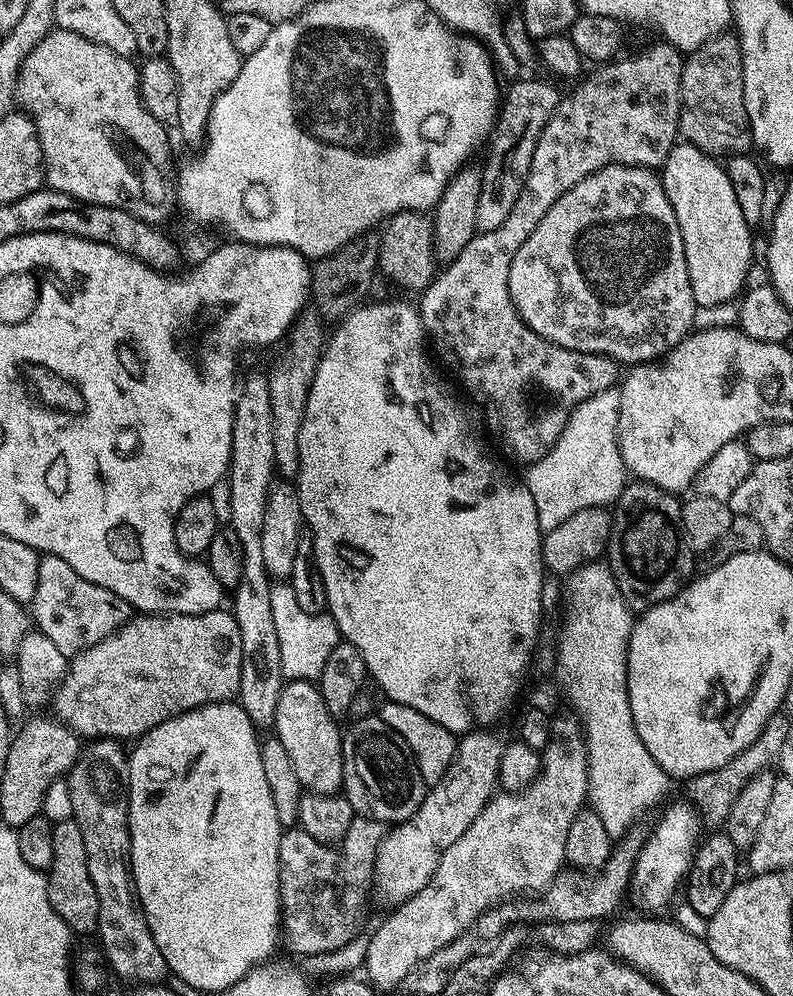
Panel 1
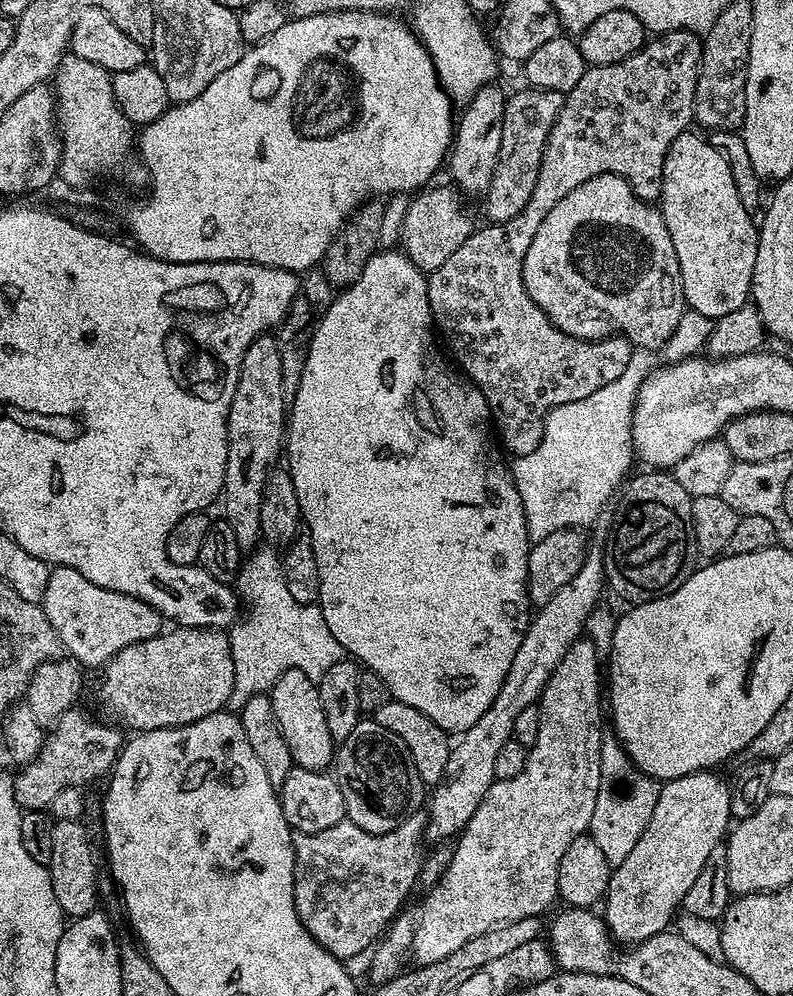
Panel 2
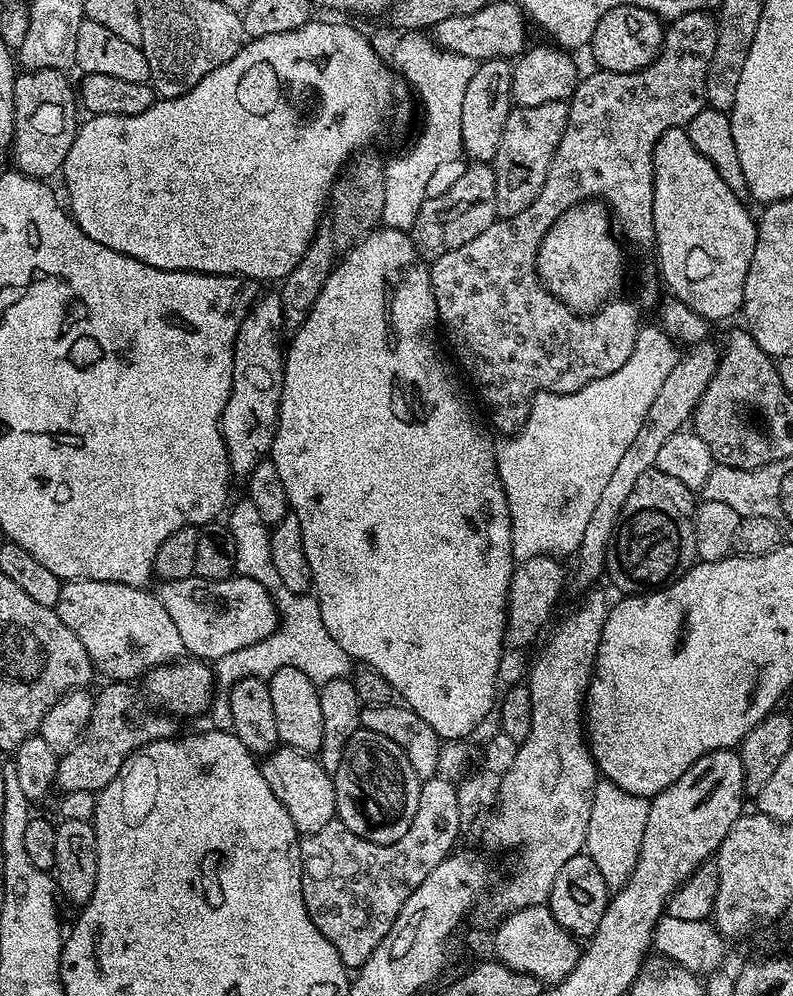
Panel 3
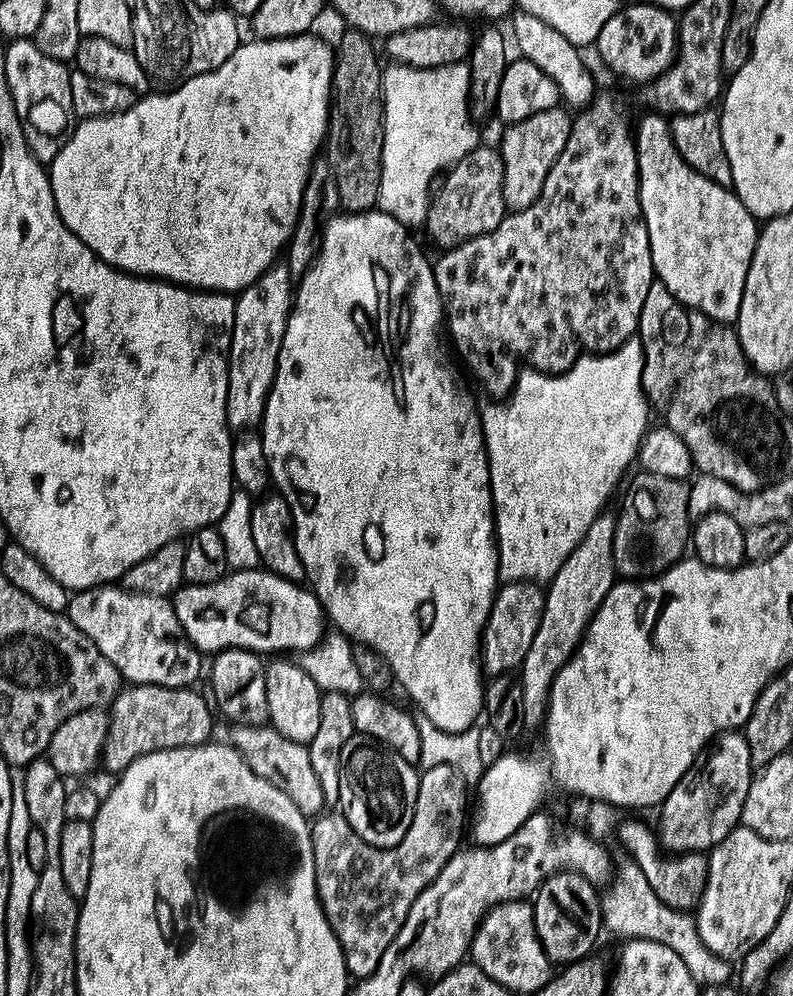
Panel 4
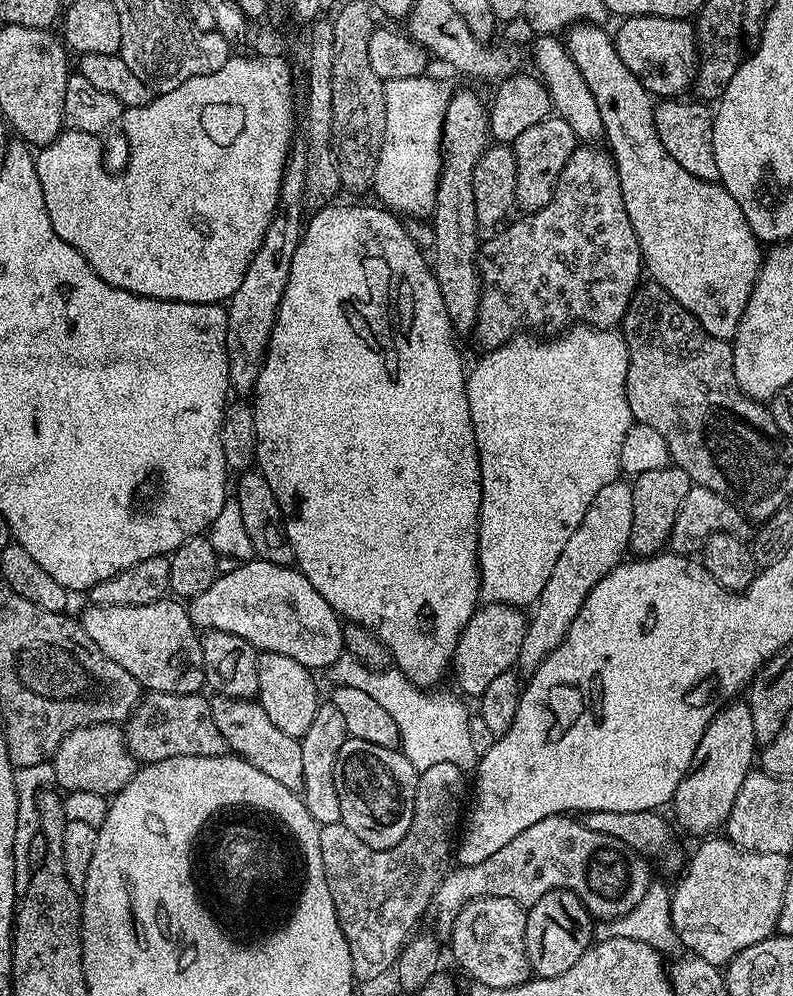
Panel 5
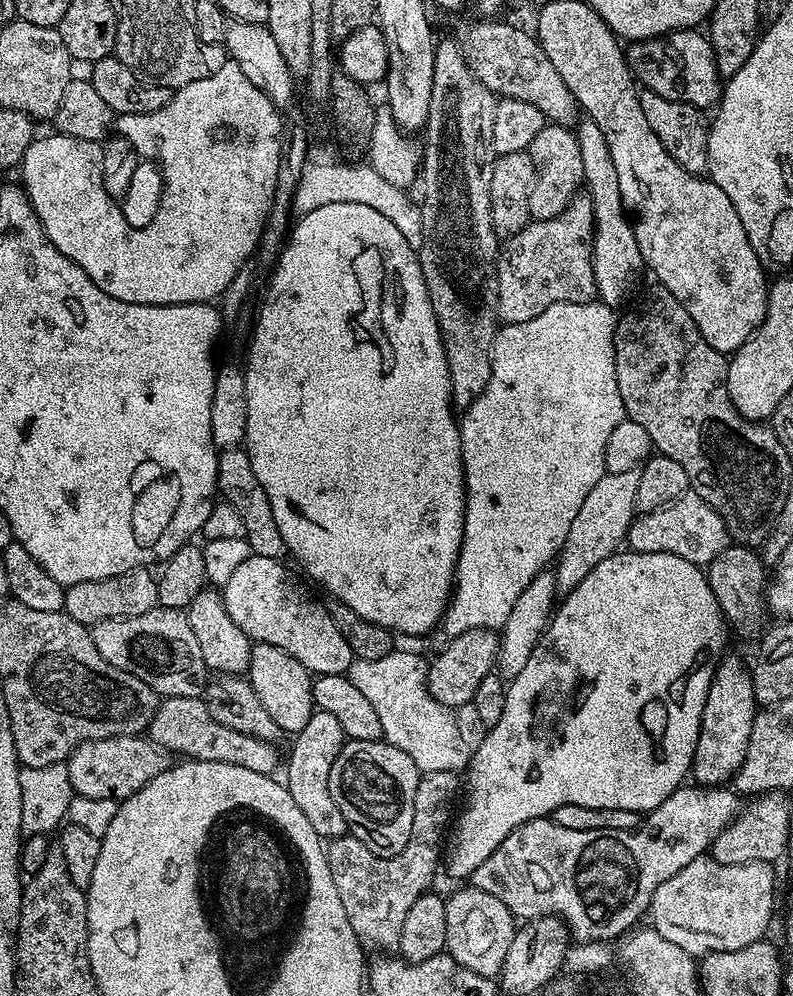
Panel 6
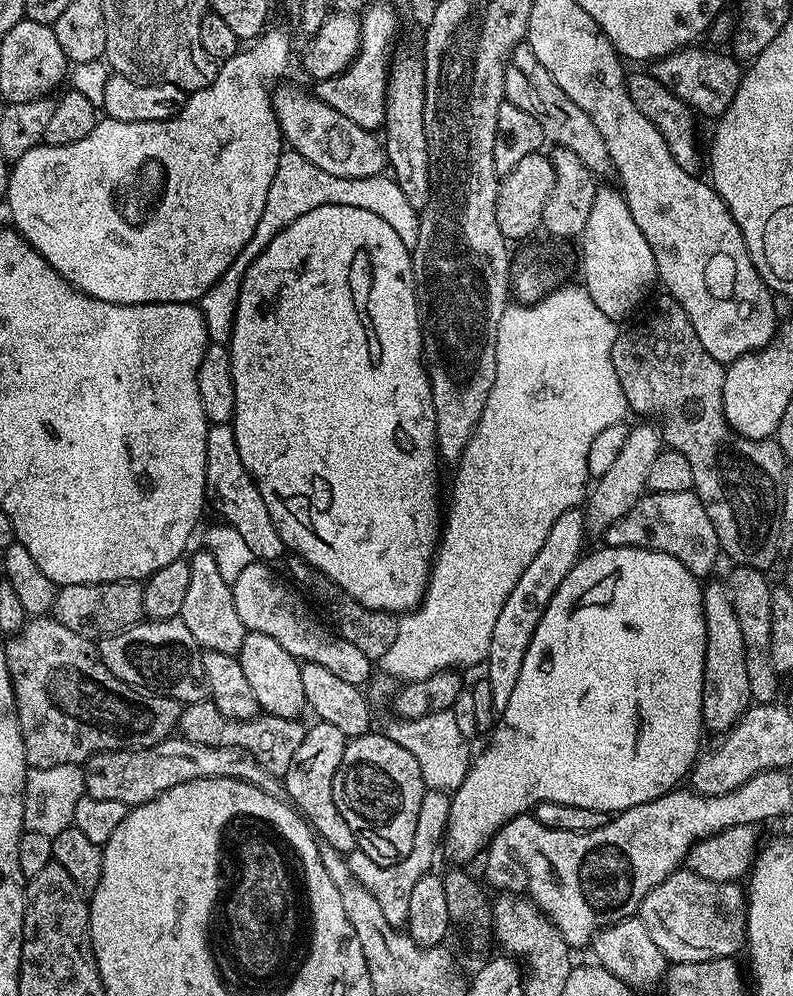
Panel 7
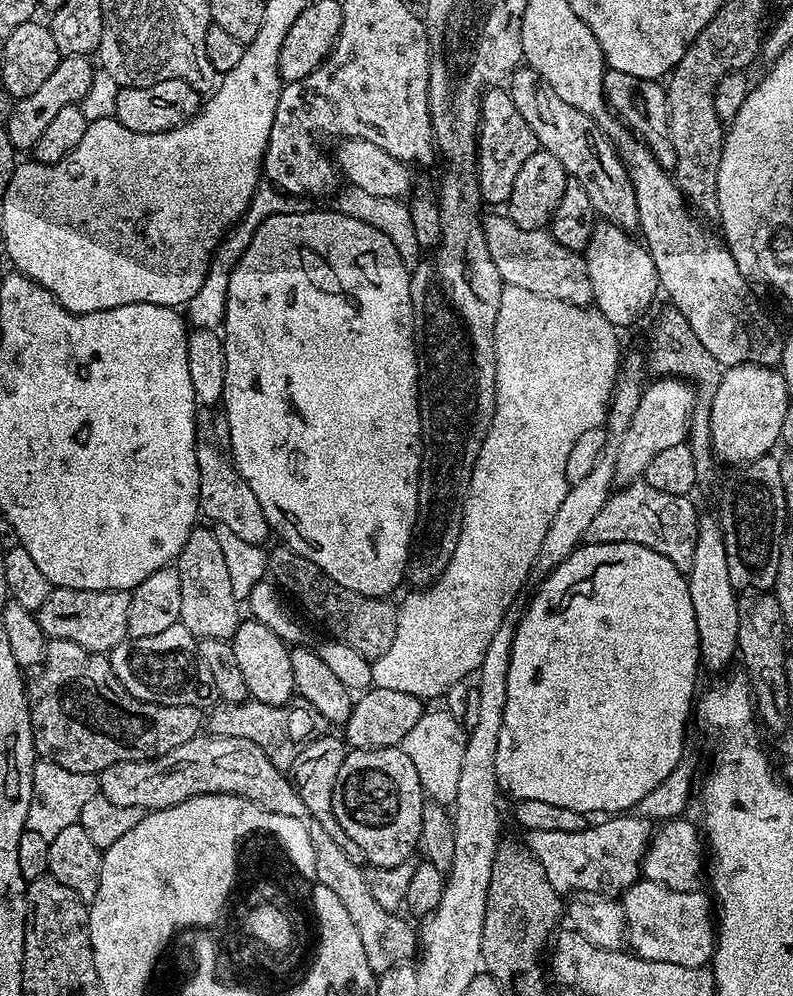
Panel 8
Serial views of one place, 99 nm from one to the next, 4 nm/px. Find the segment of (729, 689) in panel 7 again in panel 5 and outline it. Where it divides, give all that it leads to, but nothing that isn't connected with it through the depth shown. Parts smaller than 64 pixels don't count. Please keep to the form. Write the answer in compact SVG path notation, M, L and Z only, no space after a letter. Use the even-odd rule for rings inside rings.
M747 703L725 704L706 726L706 734L702 734L702 742L698 742L698 750L694 750L690 770L678 786L674 797L677 820L675 823L680 823L686 831L693 832L696 838L715 833L719 824L720 827L727 825L734 798L738 798L742 782L746 782L748 773L753 771L752 759L755 761L757 756L754 718Z

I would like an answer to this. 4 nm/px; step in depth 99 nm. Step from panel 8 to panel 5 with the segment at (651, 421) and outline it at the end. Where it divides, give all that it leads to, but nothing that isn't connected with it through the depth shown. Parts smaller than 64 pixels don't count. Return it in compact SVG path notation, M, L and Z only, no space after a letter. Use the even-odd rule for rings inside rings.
M618 478L610 482L610 486L602 486L594 502L590 502L586 518L578 522L578 530L570 534L570 542L566 542L562 554L558 554L558 562L554 562L554 570L550 570L550 578L546 578L546 586L542 586L542 594L536 599L536 613L531 613L526 638L522 638L522 650L516 663L521 677L530 677L534 670L538 670L538 666L558 647L562 638L566 638L566 630L570 630L570 622L578 618L578 610L582 610L582 602L586 602L590 590L594 590L600 579L625 559L624 552L629 551L630 526L633 522L632 484L623 484L623 479Z

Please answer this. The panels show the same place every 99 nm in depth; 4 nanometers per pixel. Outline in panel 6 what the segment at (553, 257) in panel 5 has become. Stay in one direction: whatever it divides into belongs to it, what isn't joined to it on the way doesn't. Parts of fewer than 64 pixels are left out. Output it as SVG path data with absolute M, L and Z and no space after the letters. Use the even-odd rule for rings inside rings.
M578 194L566 210L554 218L532 220L518 234L501 243L496 256L498 306L496 315L504 324L530 322L542 310L567 300L583 304L597 295L592 269L592 244L595 242L595 216L591 198Z

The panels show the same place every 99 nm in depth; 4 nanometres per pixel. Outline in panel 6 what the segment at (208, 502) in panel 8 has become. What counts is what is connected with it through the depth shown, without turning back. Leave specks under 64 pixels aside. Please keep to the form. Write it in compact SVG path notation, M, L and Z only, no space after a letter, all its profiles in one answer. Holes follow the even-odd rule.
M243 447L225 448L217 455L218 474L216 475L216 487L219 495L227 503L238 510L242 517L244 527L244 539L252 548L252 556L262 558L274 558L283 561L288 556L286 541L282 539L282 533L278 531L278 522L274 522L274 510L270 510L270 498L266 498L266 490L258 486L258 477L254 474L254 466L250 466L250 458Z

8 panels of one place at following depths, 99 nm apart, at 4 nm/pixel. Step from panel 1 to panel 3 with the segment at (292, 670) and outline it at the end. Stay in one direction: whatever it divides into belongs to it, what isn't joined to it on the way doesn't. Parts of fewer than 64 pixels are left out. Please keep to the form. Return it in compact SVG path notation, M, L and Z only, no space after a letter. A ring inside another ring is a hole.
M241 498L236 505L231 505L226 516L230 534L236 543L236 572L239 575L258 582L272 596L276 603L278 623L276 629L262 642L254 642L242 650L234 650L234 654L226 654L221 660L215 661L214 676L221 689L227 690L237 684L244 676L271 678L282 666L294 666L294 670L302 670L306 678L315 684L322 685L334 678L348 676L353 671L354 661L351 656L330 638L330 630L322 622L322 610L315 598L308 594L291 592L282 586L282 577L274 570L274 562L270 558L269 525L262 522L254 502Z

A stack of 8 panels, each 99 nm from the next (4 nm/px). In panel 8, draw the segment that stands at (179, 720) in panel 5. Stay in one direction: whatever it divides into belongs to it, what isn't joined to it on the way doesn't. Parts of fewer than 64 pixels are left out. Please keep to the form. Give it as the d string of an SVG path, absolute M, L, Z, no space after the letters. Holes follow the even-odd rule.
M249 698L237 704L213 704L206 712L206 728L213 736L247 738L248 741L254 742L254 746L262 746L262 754L266 754L266 758L270 758L274 766L290 770L298 754L302 754L302 750L306 750L310 742L325 735L330 725L322 718L322 714L318 714L318 710L314 710L314 706L309 704L292 702L282 706L270 706L266 702Z

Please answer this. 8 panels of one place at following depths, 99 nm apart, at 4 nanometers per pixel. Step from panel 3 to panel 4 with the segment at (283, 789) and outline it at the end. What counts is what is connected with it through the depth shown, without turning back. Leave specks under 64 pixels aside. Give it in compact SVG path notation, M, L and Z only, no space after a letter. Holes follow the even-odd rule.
M232 724L232 737L230 743L238 750L238 754L258 774L258 778L266 778L270 786L282 790L298 810L309 818L315 818L325 811L326 805L322 786L318 783L318 778L314 774L314 766L310 762L310 754L307 747L298 742L290 742L286 734L278 734L278 730L268 724L258 726L246 726L245 724Z

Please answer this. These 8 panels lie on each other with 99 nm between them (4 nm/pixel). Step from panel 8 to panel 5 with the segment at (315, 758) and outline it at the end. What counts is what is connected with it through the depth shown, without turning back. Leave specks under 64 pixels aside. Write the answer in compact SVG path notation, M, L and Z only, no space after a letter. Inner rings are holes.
M331 702L321 703L314 714L314 722L310 722L310 730L299 737L302 746L302 799L306 810L310 810L310 818L323 826L341 823L342 805L338 803L338 786L334 786L334 762L338 762L338 750L349 740L346 721Z

